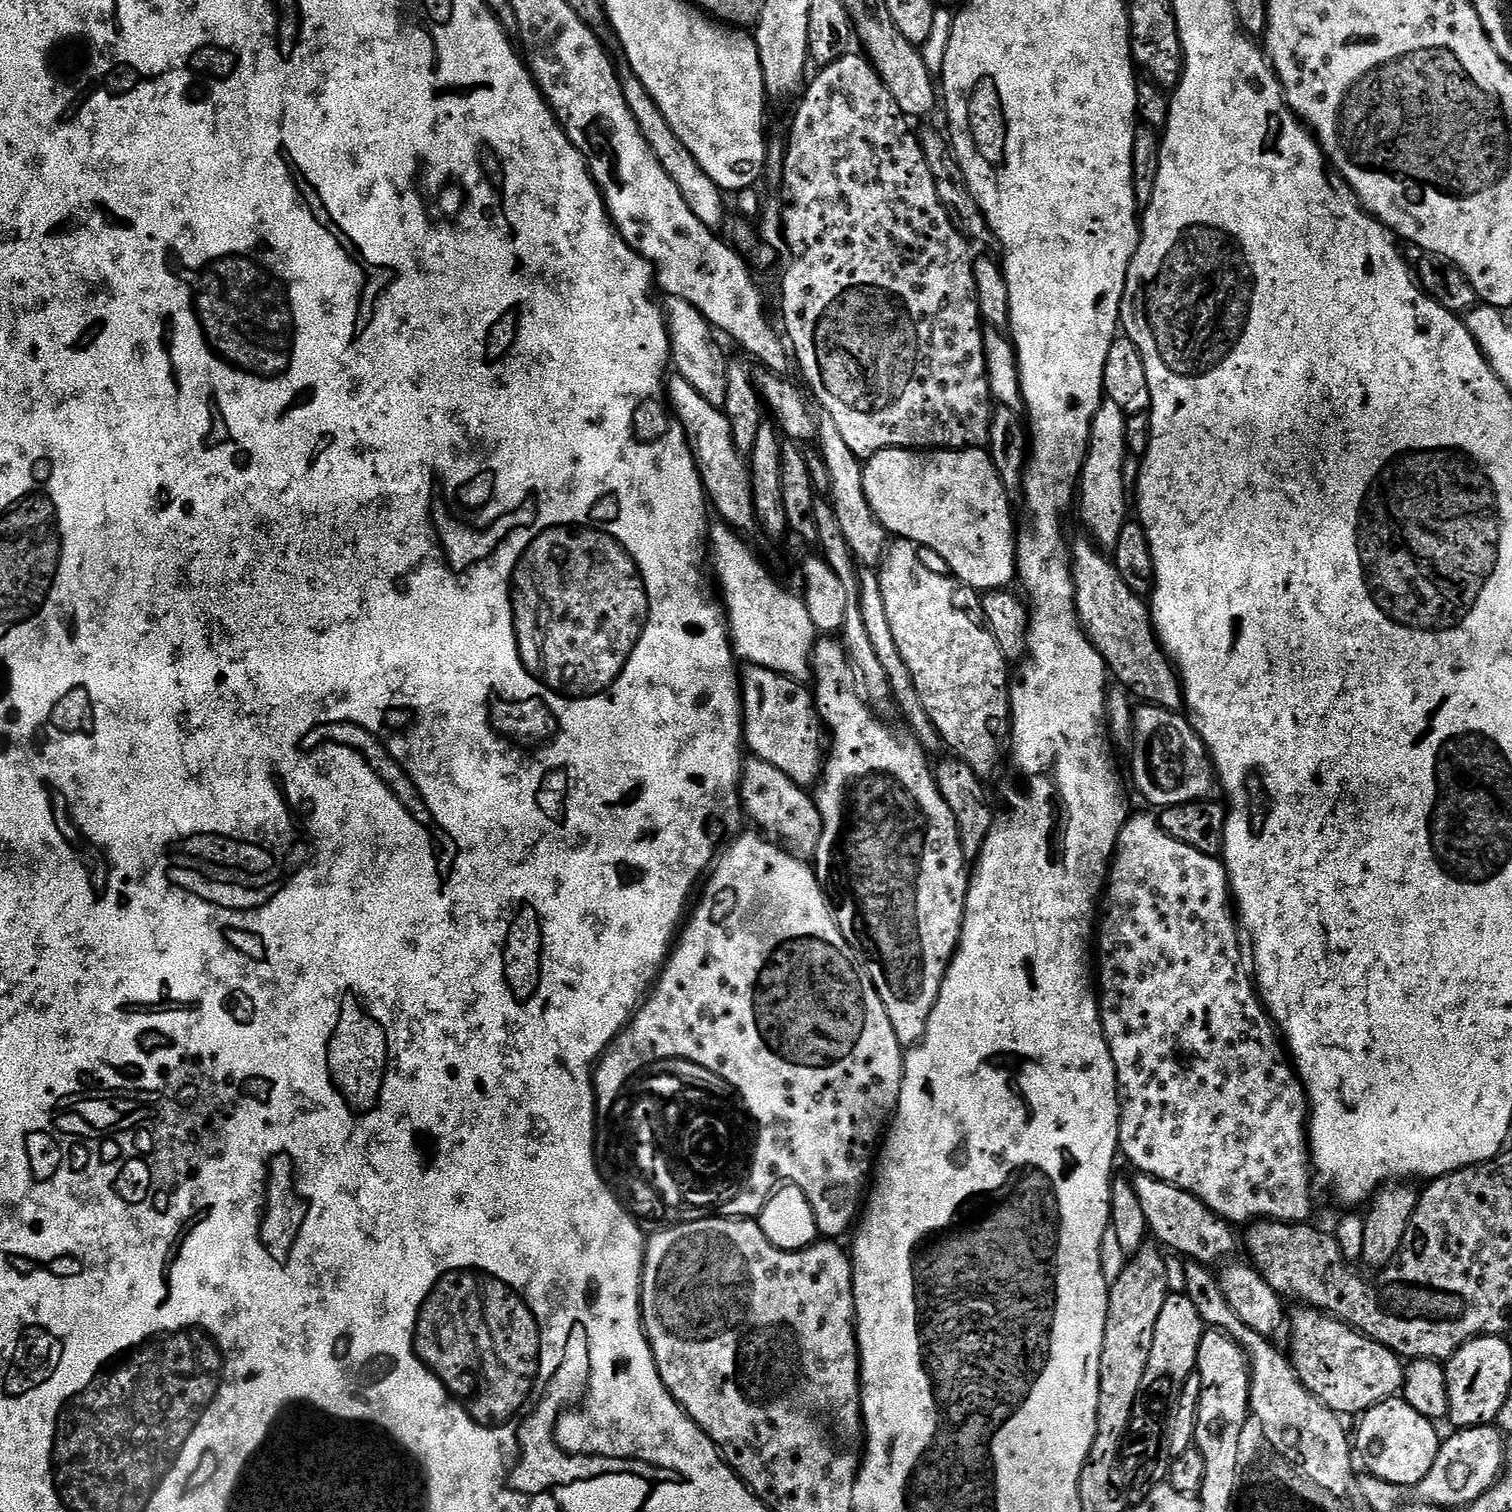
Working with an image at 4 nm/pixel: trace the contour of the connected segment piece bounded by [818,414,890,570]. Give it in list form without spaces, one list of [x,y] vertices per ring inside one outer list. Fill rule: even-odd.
[[[826,414],[818,420],[818,451],[826,462],[826,470],[830,470],[830,503],[838,518],[838,526],[842,526],[842,538],[846,538],[846,546],[850,546],[852,551],[852,559],[857,565],[879,569],[880,563],[884,561],[884,554],[888,551],[890,534],[880,525],[880,519],[876,517],[866,498],[861,457],[856,456],[850,446],[846,446],[838,426],[834,426],[834,418]]]

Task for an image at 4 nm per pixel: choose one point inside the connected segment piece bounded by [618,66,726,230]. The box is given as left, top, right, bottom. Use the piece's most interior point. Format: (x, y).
(703, 196)

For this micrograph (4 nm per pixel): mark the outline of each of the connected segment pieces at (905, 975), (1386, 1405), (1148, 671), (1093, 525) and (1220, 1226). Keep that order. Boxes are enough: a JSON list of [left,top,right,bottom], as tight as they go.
[[812,639,970,1050],[1354,1398,1442,1489],[1070,539,1185,712],[1078,402,1130,550],[1132,1174,1238,1265]]

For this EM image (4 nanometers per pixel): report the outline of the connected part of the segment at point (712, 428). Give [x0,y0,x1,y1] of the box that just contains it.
[666,374,756,534]

